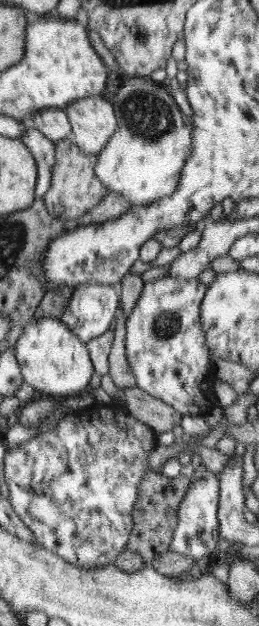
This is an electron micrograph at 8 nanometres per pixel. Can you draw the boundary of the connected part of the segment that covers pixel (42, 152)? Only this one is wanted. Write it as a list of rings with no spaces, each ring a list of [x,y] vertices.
[[[20,120],[26,124],[22,132],[22,143],[27,144],[39,164],[39,185],[36,186],[36,197],[42,198],[51,186],[51,177],[55,164],[55,143],[52,143],[42,132],[34,128],[30,121]]]

